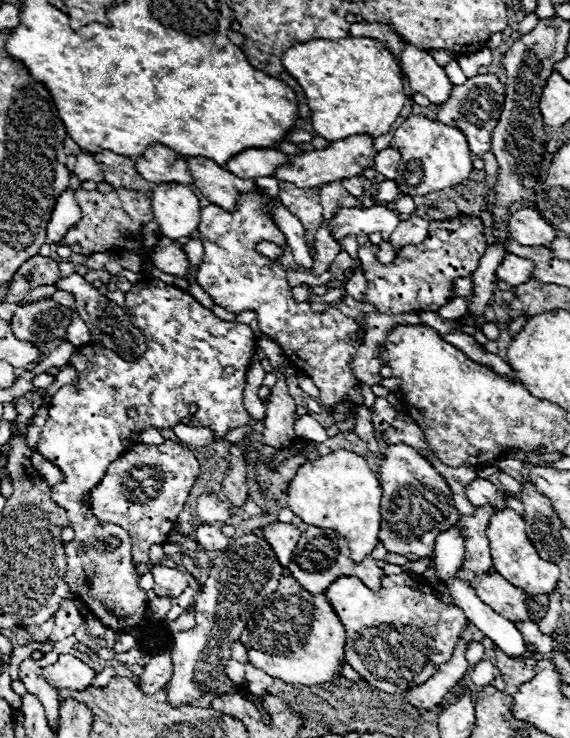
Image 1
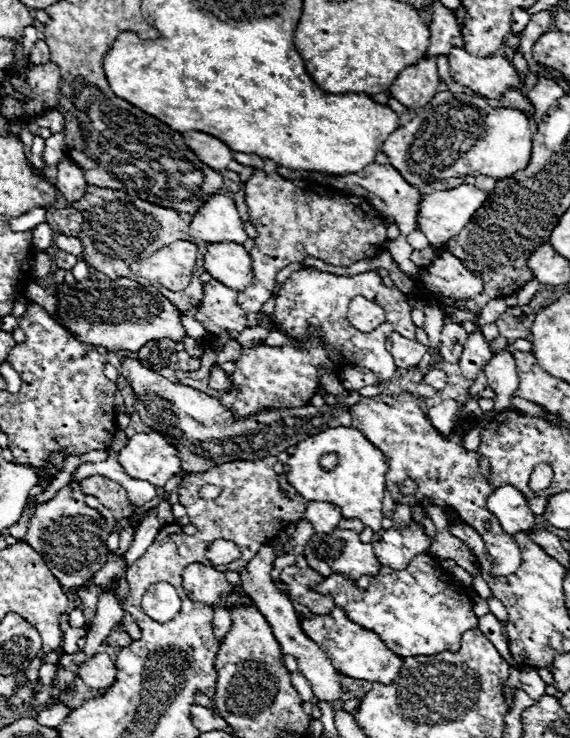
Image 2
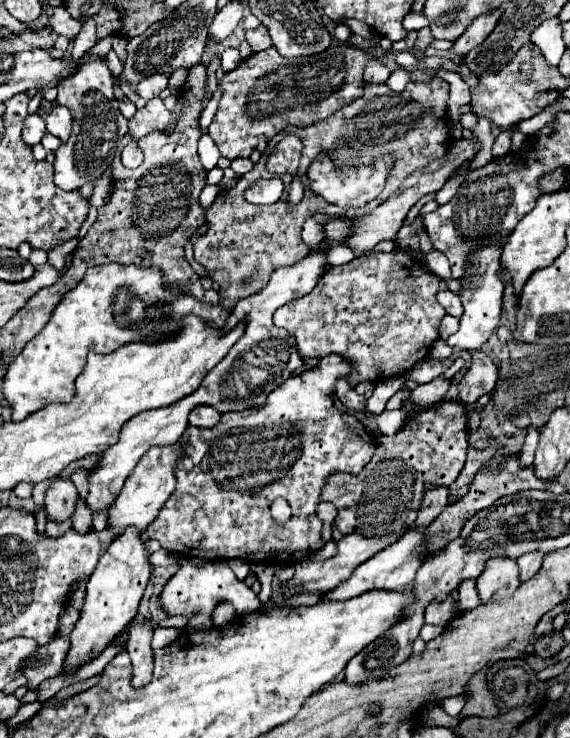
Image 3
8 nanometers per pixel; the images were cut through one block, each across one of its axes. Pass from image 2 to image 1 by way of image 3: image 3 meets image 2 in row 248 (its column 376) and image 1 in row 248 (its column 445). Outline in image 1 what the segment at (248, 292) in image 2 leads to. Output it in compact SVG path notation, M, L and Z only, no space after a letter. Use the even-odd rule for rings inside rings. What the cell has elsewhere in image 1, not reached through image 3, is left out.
M279 181L279 199L284 206L290 208L290 212L294 212L298 216L298 220L304 226L304 236L306 242L312 250L312 256L316 254L314 248L314 234L320 228L320 224L324 222L322 216L322 204L320 204L320 188L314 190L302 190L298 186L294 186L292 182Z

